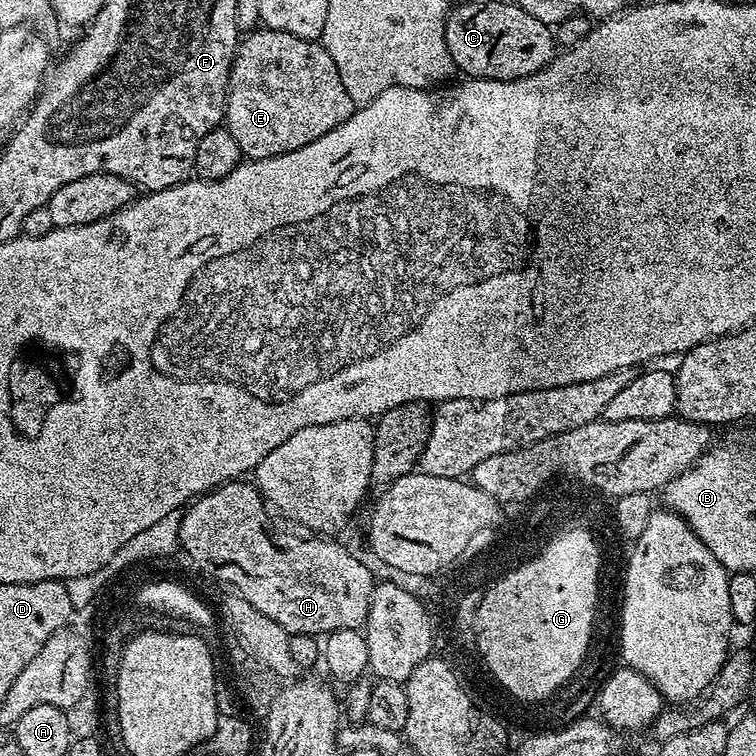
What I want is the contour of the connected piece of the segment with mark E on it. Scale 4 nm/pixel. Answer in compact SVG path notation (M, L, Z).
M259 27L237 43L224 99L223 127L238 142L241 157L274 158L330 134L357 109L323 43Z

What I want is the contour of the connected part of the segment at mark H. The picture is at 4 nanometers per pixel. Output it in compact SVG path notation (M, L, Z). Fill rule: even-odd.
M229 480L197 496L183 509L179 540L182 552L210 579L246 598L250 606L274 618L290 634L301 632L320 638L336 630L363 629L374 587L371 570L332 540L336 538L275 532L264 497L255 483L246 481Z

